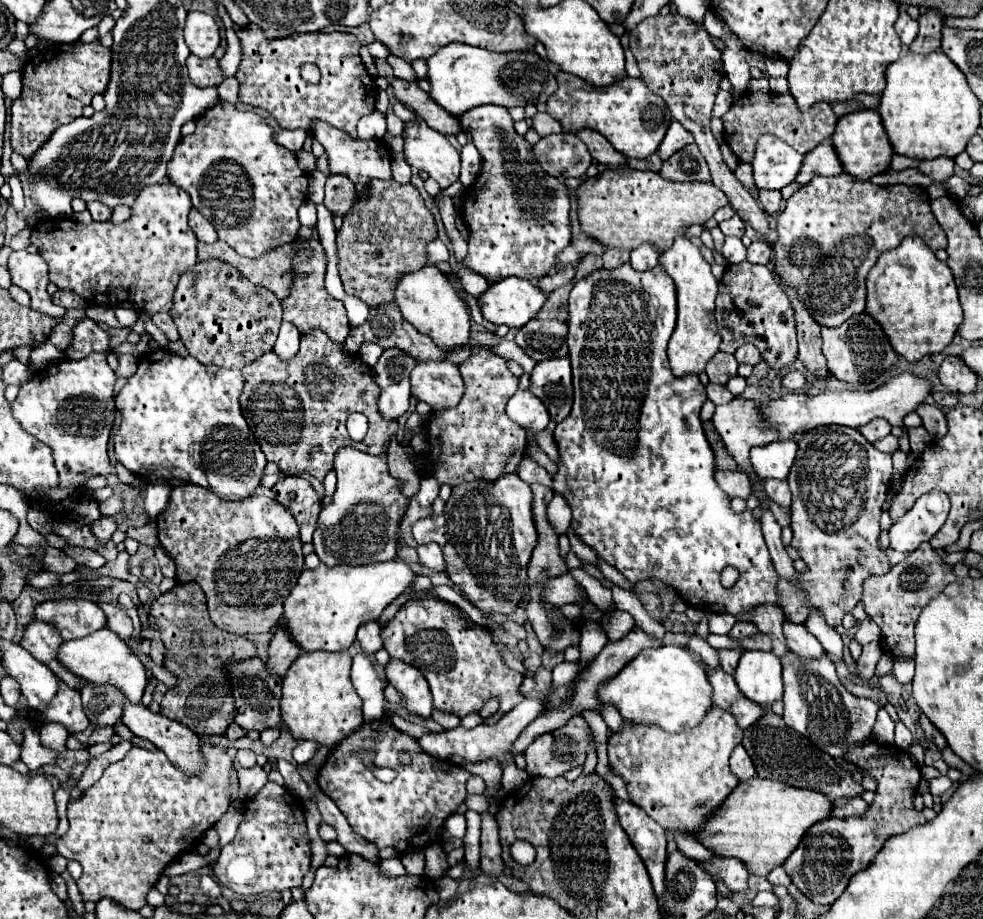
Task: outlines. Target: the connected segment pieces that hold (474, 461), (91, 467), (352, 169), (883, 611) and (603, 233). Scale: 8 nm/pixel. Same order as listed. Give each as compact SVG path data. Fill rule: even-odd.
M473 344L471 356L463 364L459 364L459 370L467 386L461 404L453 410L431 414L431 424L427 432L431 452L425 456L425 466L431 470L429 474L433 474L439 480L439 484L457 486L461 482L473 482L477 478L497 480L503 474L517 472L517 466L525 454L527 438L525 438L525 430L517 426L513 420L509 420L509 416L505 414L505 404L517 392L519 378L513 376L513 372L507 368L505 358L493 354L491 346L481 346L481 344Z
M93 352L83 360L61 360L57 364L51 364L39 372L33 374L33 378L19 388L19 396L15 402L11 402L13 418L23 426L25 432L53 448L55 468L59 472L59 484L51 488L47 494L35 493L35 502L49 502L53 510L61 512L73 512L79 498L79 488L91 478L91 476L107 476L111 474L111 462L107 454L107 442L109 432L115 420L115 372L107 364L107 354Z
M315 124L313 134L327 150L331 174L343 174L353 184L359 184L359 182L365 184L373 178L379 178L379 180L391 178L391 156L381 140L353 140L351 136L345 136L345 132L337 128L329 128L329 124Z
M921 544L917 552L911 552L905 560L895 564L885 576L871 576L863 588L863 606L867 616L881 628L881 648L893 658L913 658L915 656L915 622L921 610L939 596L947 584L955 582L953 566L945 562L945 554L939 556L931 544Z
M603 170L595 178L587 178L575 192L577 208L579 208L579 224L585 236L601 242L607 248L629 248L635 250L641 244L651 244L659 252L671 248L671 242L677 236L683 236L691 224L705 224L713 214L723 208L729 200L717 190L713 184L685 184L685 182L669 182L653 172L639 170Z

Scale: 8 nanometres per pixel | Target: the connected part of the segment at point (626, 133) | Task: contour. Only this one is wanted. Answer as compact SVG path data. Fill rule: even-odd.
M559 72L557 82L557 92L547 100L547 114L551 114L561 124L563 132L579 132L583 128L595 130L605 136L613 144L613 148L625 154L627 158L651 156L659 148L673 120L665 100L653 94L637 78L627 76L625 80L619 80L613 86L597 88L581 78L573 78L573 74Z

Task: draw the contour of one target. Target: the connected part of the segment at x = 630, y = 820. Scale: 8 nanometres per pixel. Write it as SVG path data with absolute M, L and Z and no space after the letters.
M615 798L615 812L621 828L627 832L629 840L633 842L635 850L639 852L649 870L655 894L661 898L665 886L665 860L667 860L665 830L653 818L649 818L643 808L635 806L633 802Z

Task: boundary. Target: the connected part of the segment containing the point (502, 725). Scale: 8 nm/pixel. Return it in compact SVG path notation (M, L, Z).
M525 698L521 704L517 704L517 708L513 708L509 714L505 714L497 724L487 726L487 724L479 724L475 728L465 728L465 726L457 726L453 730L441 732L441 734L427 734L423 738L419 738L419 744L425 752L429 752L431 756L437 758L449 758L451 754L459 756L463 762L485 762L485 760L497 760L503 768L503 778L501 784L507 792L517 790L521 784L525 784L529 780L529 774L525 770L519 770L515 766L515 756L513 756L513 742L517 740L517 736L525 730L527 724L531 724L539 714L543 712L543 700L533 700L533 698Z

